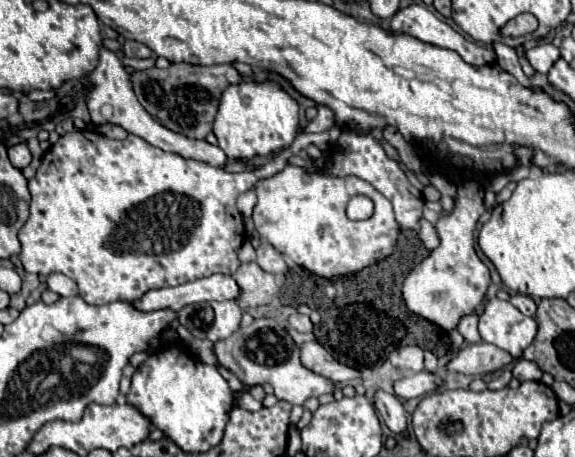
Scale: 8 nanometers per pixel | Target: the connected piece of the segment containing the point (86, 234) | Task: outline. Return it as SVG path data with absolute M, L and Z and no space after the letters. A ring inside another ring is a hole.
M332 126L328 128L326 132L320 132L320 134L300 134L294 144L290 148L286 148L284 152L280 152L274 160L258 166L256 170L250 170L250 172L236 172L236 174L230 174L222 168L216 168L216 166L210 166L206 162L198 162L198 160L192 160L192 158L182 158L180 154L174 154L174 152L166 152L166 150L160 150L156 146L150 146L146 140L134 136L134 134L128 134L128 138L124 140L112 140L112 138L106 138L98 132L92 132L90 128L86 130L76 130L76 132L68 132L64 134L56 144L50 146L50 150L42 156L42 164L36 172L36 176L28 182L28 190L30 190L30 218L26 220L26 224L20 228L18 232L18 238L22 242L22 252L20 252L20 262L24 266L26 272L30 274L42 274L42 276L48 276L52 272L62 272L66 276L70 276L78 288L80 288L80 296L88 302L88 304L110 304L110 302L118 302L118 300L128 300L128 302L134 302L138 298L142 298L148 290L154 290L154 288L172 288L172 286L180 286L184 282L190 282L190 280L198 280L202 276L210 276L210 274L234 274L240 266L240 260L238 260L238 248L242 246L242 240L244 240L244 222L242 222L242 214L238 212L236 208L236 198L248 190L254 190L256 182L264 180L264 178L272 178L274 174L278 174L292 156L298 156L300 150L304 150L306 146L310 144L316 144L320 150L328 150L334 140L338 140L340 136L340 128L338 126Z

